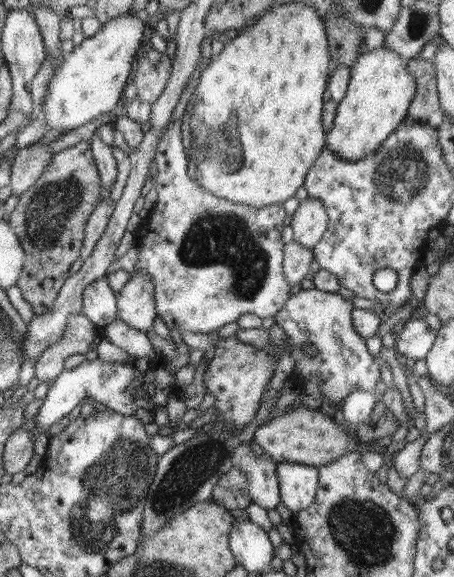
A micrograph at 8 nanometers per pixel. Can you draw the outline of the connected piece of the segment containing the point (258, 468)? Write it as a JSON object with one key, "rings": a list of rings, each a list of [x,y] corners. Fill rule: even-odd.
{"rings":[[[250,442],[234,448],[232,461],[247,475],[248,497],[252,504],[268,510],[281,503],[276,461],[272,458],[256,458],[250,449]]]}

